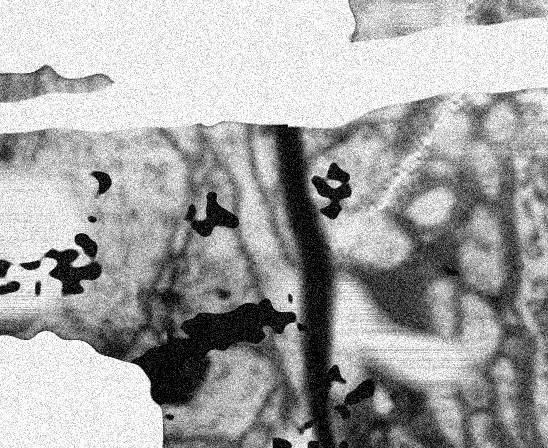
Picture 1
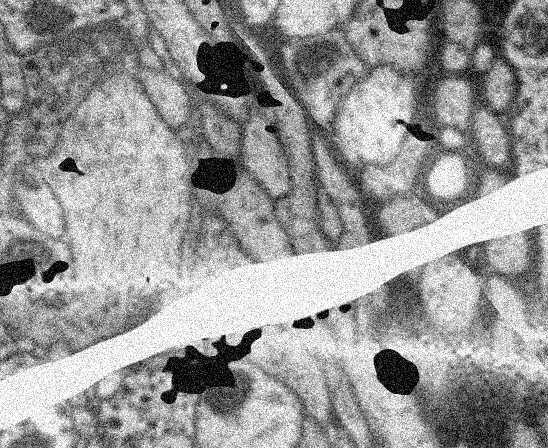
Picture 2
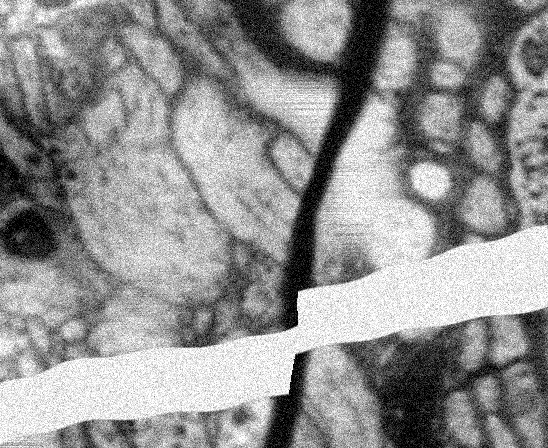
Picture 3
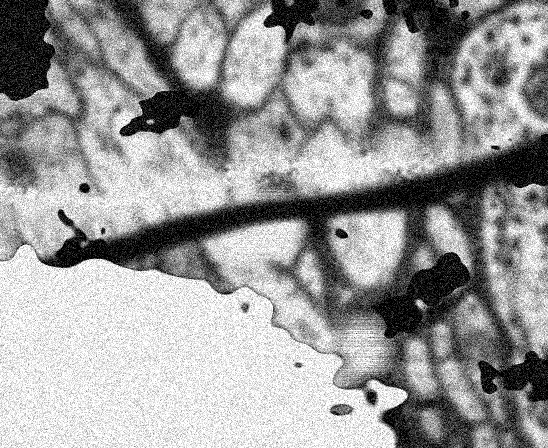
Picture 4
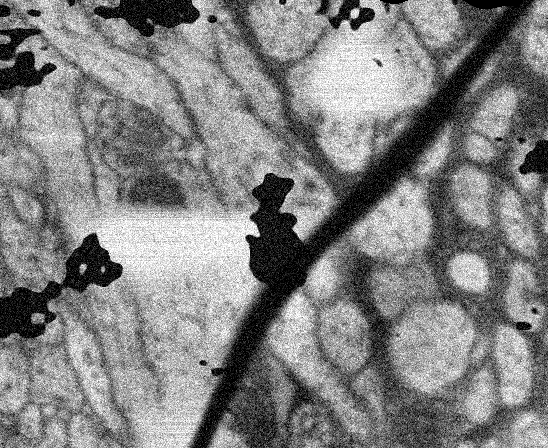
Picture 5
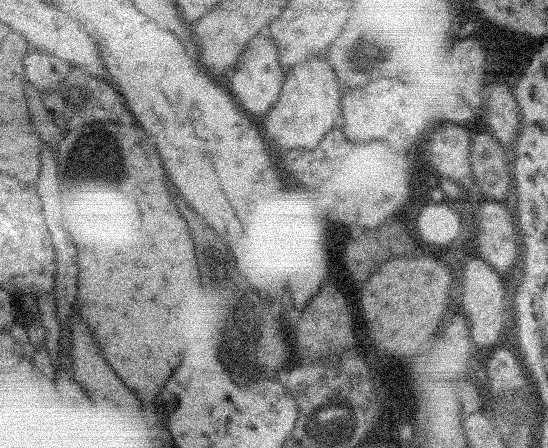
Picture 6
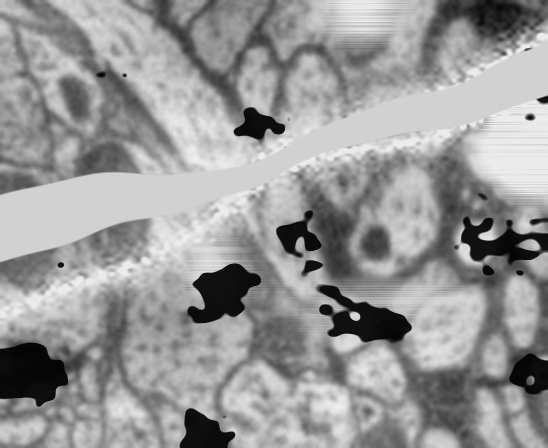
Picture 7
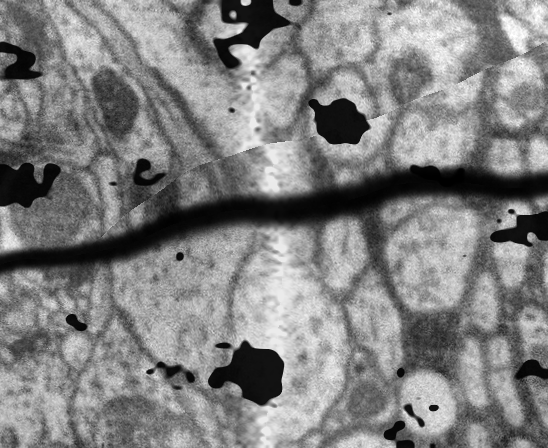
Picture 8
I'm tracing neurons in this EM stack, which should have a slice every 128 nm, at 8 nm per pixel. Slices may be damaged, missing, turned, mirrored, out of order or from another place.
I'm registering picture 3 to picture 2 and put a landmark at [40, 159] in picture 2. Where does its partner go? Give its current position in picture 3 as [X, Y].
[50, 140]

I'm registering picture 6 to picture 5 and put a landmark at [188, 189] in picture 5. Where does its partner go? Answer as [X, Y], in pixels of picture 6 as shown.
[122, 139]

